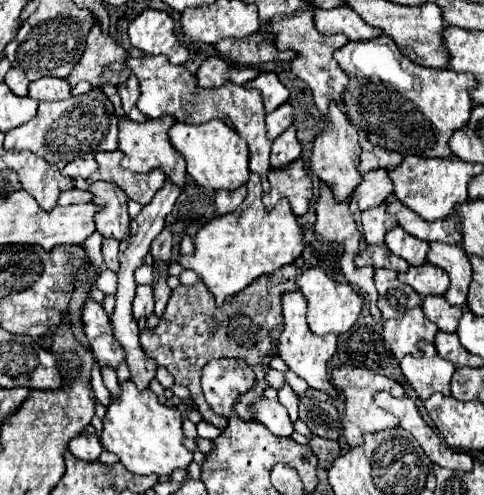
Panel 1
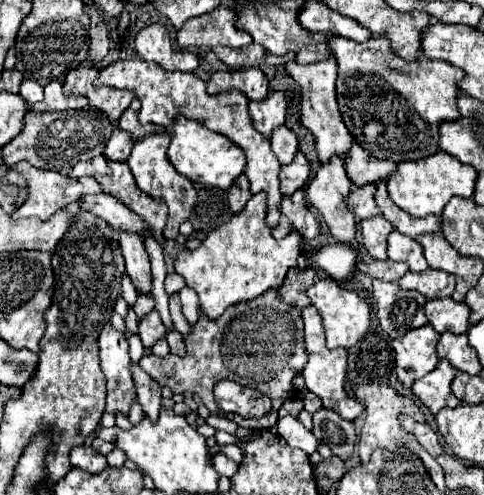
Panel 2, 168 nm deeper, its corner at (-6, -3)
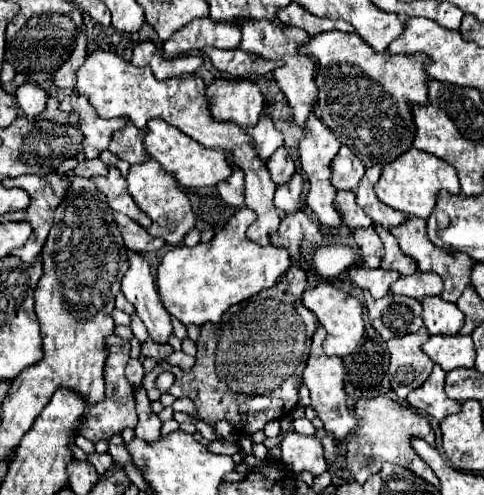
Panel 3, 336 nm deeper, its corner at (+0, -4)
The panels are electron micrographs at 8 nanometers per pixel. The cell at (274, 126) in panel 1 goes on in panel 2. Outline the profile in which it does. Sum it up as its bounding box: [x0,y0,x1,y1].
[270,125,298,165]

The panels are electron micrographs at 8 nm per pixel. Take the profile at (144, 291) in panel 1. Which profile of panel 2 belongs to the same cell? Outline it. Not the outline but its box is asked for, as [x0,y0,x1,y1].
[138,309,166,347]

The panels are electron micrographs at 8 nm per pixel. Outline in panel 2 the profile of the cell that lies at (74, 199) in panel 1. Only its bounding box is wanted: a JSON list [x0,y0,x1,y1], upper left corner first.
[80,193,148,233]

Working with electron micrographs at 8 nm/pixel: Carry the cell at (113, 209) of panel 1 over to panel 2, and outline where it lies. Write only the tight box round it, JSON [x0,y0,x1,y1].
[118,231,150,293]

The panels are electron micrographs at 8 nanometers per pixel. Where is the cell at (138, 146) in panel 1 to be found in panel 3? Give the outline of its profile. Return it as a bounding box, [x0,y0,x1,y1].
[128,160,196,246]

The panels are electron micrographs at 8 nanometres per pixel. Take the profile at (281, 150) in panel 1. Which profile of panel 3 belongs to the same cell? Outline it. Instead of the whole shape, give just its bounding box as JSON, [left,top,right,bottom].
[274,174,304,214]

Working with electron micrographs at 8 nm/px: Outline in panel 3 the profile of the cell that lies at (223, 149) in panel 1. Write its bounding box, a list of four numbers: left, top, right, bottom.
[144,118,232,188]

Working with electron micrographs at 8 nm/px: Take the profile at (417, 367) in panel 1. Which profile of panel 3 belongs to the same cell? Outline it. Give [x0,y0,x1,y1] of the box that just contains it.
[406,366,462,422]

